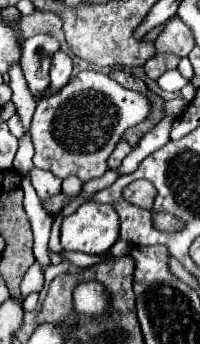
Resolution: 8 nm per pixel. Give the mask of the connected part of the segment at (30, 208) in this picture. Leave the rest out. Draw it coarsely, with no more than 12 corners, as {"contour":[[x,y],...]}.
{"contour":[[24,187],[24,211],[34,233],[34,255],[48,267],[50,217],[32,189]]}

